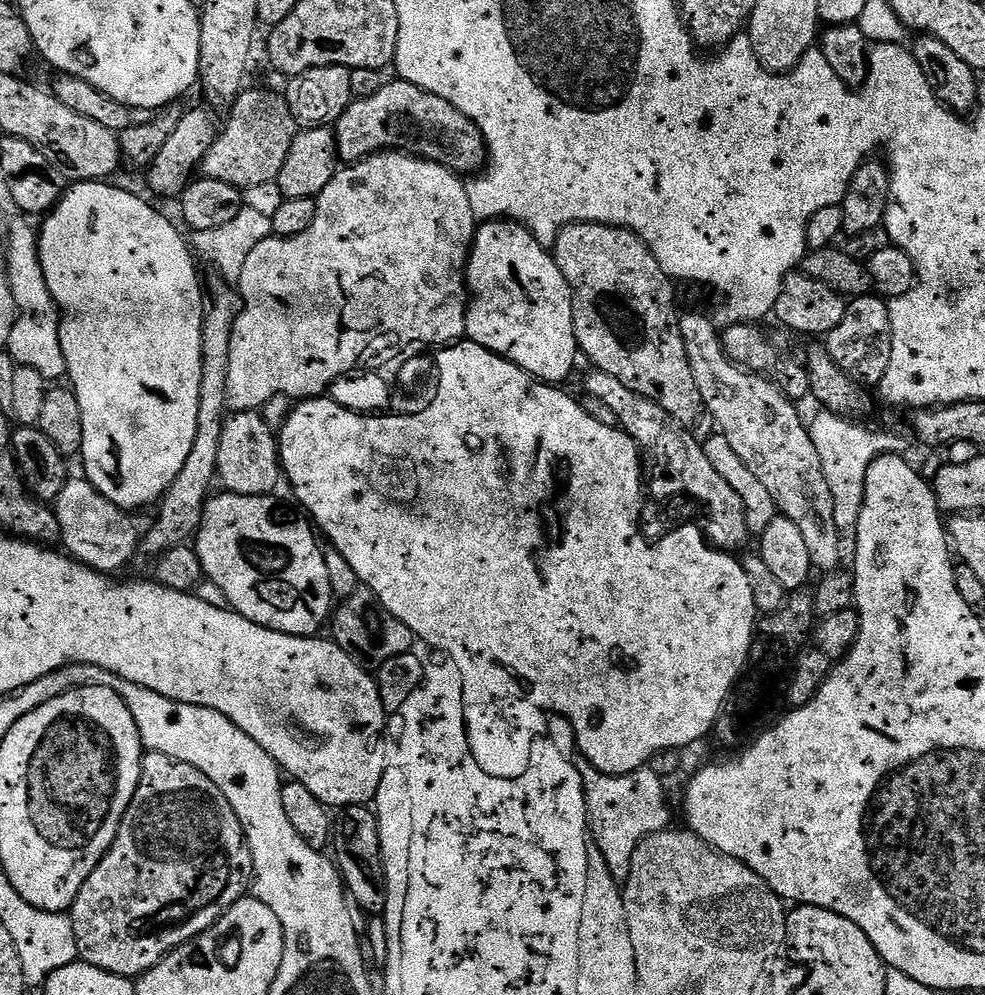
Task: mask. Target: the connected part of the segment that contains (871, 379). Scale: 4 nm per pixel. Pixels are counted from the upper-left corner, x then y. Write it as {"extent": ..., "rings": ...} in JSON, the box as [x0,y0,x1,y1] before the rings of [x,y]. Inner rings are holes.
{"extent":[826,294,892,386],"rings":[[[876,294],[849,299],[842,322],[838,322],[838,326],[834,326],[834,330],[830,330],[826,337],[826,347],[833,362],[847,376],[864,386],[880,385],[886,374],[886,366],[890,366],[892,331],[888,306],[889,301]]]}

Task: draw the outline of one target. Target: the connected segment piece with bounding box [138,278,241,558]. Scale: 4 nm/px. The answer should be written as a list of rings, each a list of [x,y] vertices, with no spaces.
[[[213,278],[206,284],[207,304],[202,326],[202,382],[198,390],[198,430],[194,434],[194,446],[190,446],[190,458],[186,466],[178,470],[171,486],[164,491],[159,501],[160,513],[148,533],[143,533],[138,548],[141,553],[158,558],[166,550],[179,544],[188,544],[200,529],[204,505],[213,491],[212,483],[217,483],[218,442],[222,442],[222,426],[228,412],[226,398],[226,370],[230,364],[230,338],[234,322],[240,313],[240,297],[237,289],[225,280]]]

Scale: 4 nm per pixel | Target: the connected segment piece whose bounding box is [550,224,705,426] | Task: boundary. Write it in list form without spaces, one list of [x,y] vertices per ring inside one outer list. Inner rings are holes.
[[[568,224],[556,235],[556,244],[550,251],[572,291],[576,347],[592,359],[591,367],[614,374],[622,386],[630,386],[634,394],[650,398],[678,423],[692,426],[705,407],[680,333],[681,313],[676,312],[677,285],[664,273],[662,266],[658,266],[658,258],[654,258],[650,249],[629,228],[615,228],[609,224]]]

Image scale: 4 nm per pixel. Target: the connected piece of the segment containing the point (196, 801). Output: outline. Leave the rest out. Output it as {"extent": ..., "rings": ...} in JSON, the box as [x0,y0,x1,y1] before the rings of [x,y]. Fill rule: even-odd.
{"extent":[70,751,254,978],"rings":[[[145,751],[142,766],[142,774],[138,782],[138,790],[134,790],[134,798],[126,810],[126,814],[120,823],[118,834],[110,846],[110,850],[102,858],[100,865],[86,878],[82,890],[78,890],[78,898],[74,898],[70,909],[70,919],[74,926],[74,942],[78,942],[78,957],[83,963],[90,966],[98,966],[98,970],[106,970],[110,974],[139,978],[145,972],[149,972],[158,962],[162,962],[164,956],[169,956],[178,946],[190,942],[196,936],[201,936],[234,902],[244,899],[254,879],[252,871],[252,855],[246,834],[242,830],[242,822],[238,822],[238,814],[226,802],[226,794],[202,774],[202,770],[194,770],[194,766],[186,766],[186,762],[178,762],[166,754]]]}

